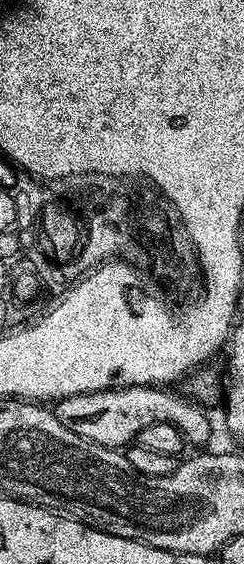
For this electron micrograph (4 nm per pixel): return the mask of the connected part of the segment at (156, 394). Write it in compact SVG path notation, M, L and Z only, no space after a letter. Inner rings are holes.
M131 385L128 389L106 389L95 393L82 393L73 397L65 397L54 406L55 417L69 431L81 435L98 445L110 449L122 450L130 446L135 436L150 424L169 423L179 428L184 442L191 441L195 447L203 447L211 437L211 421L206 417L204 406L170 393L167 387L149 385Z

